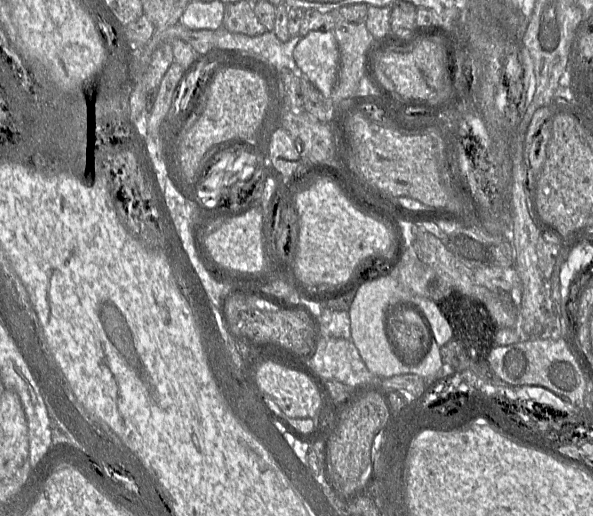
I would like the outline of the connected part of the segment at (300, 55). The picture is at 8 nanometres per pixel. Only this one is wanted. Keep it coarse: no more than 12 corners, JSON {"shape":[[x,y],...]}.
{"shape":[[310,31],[293,51],[300,76],[326,98],[337,80],[333,31]]}

